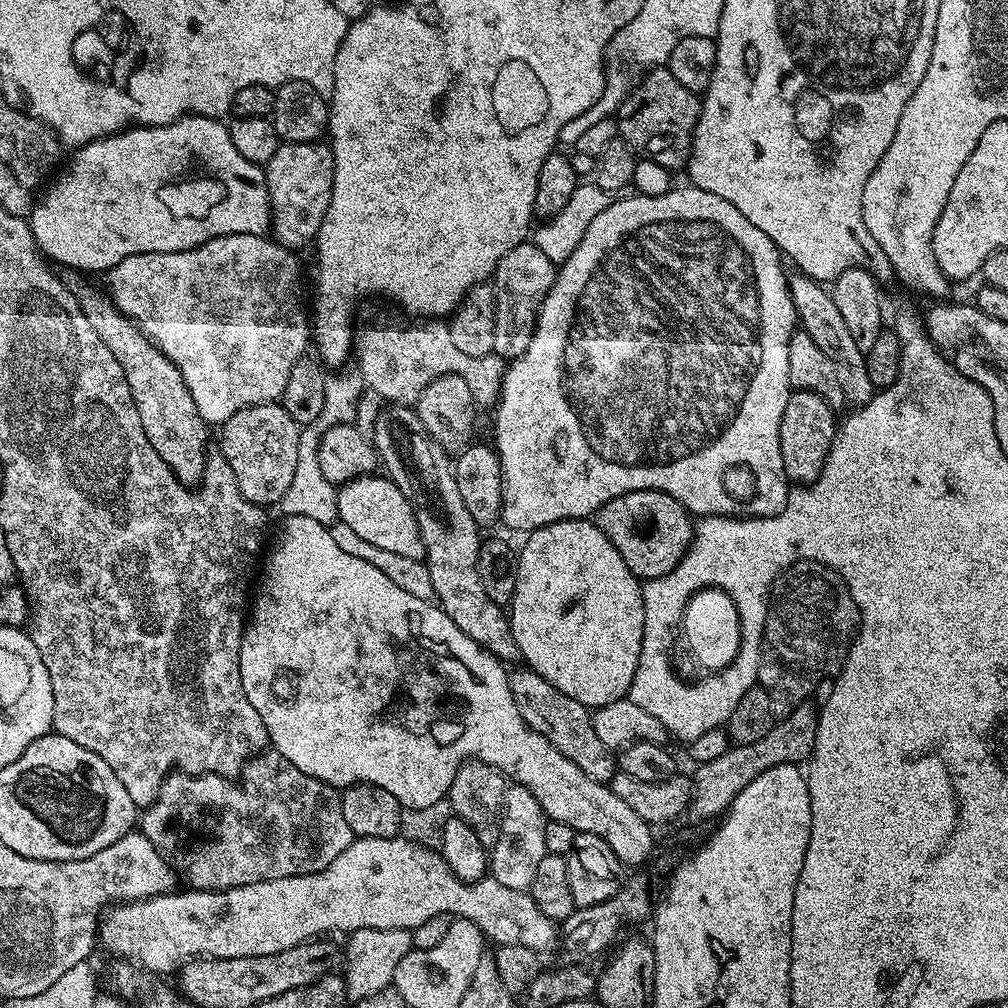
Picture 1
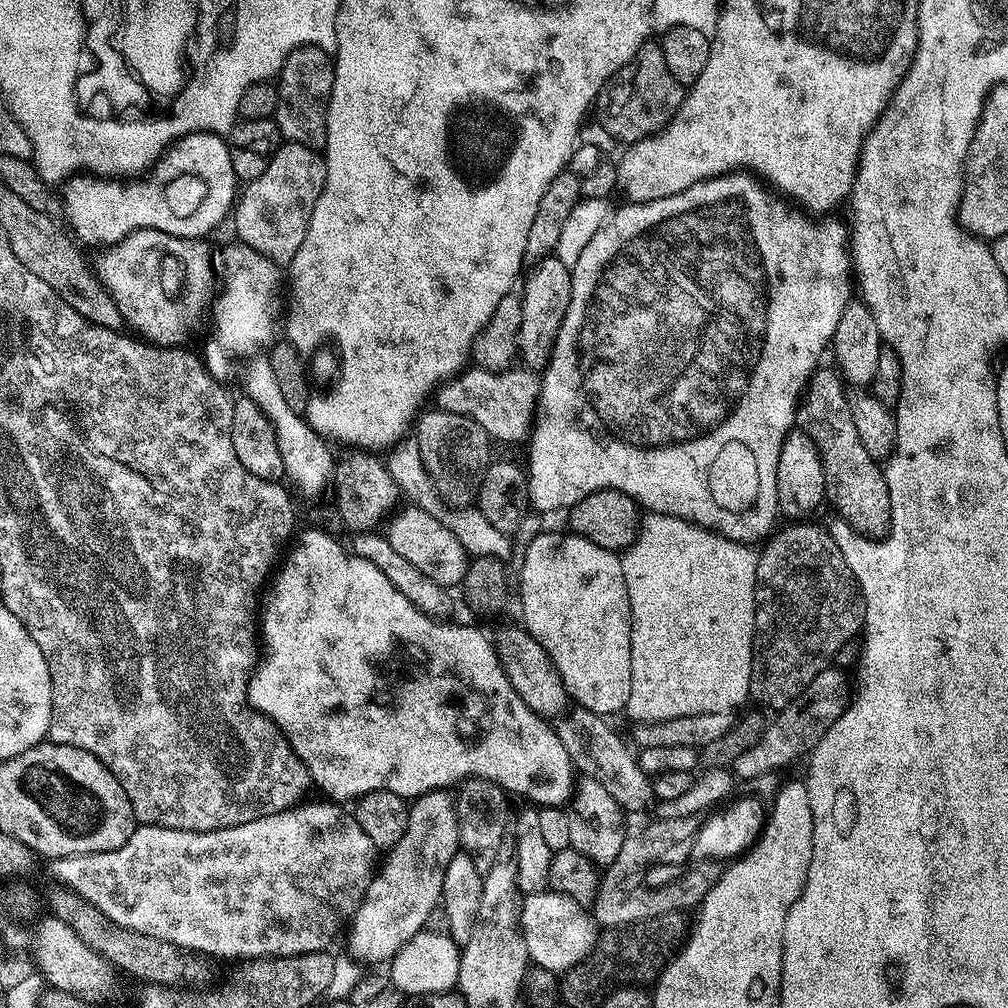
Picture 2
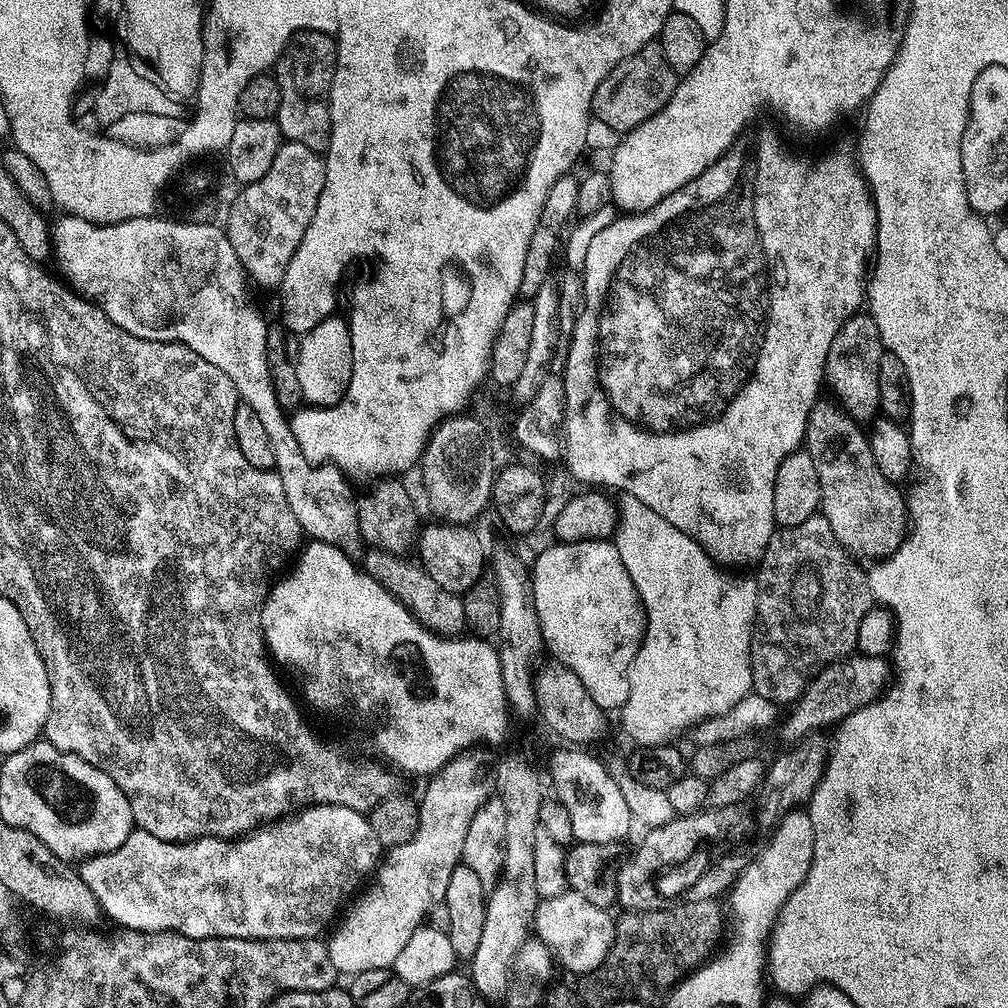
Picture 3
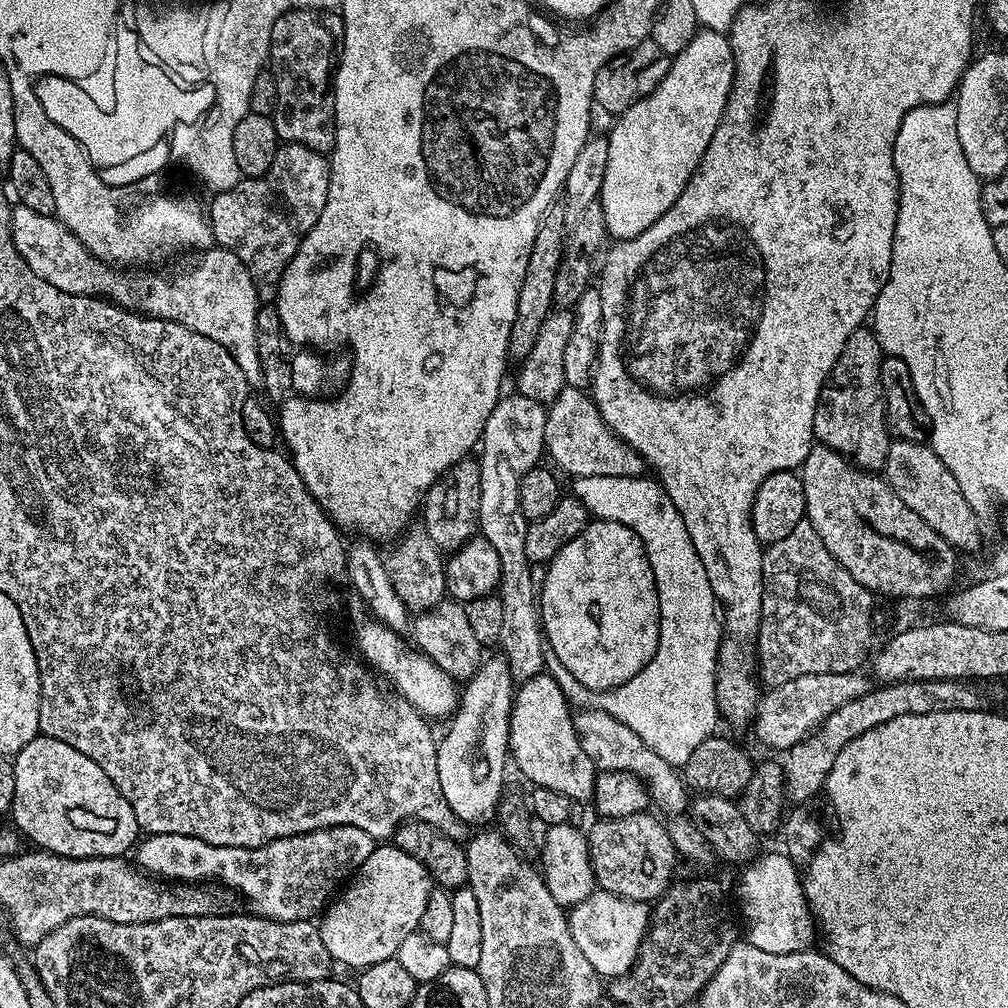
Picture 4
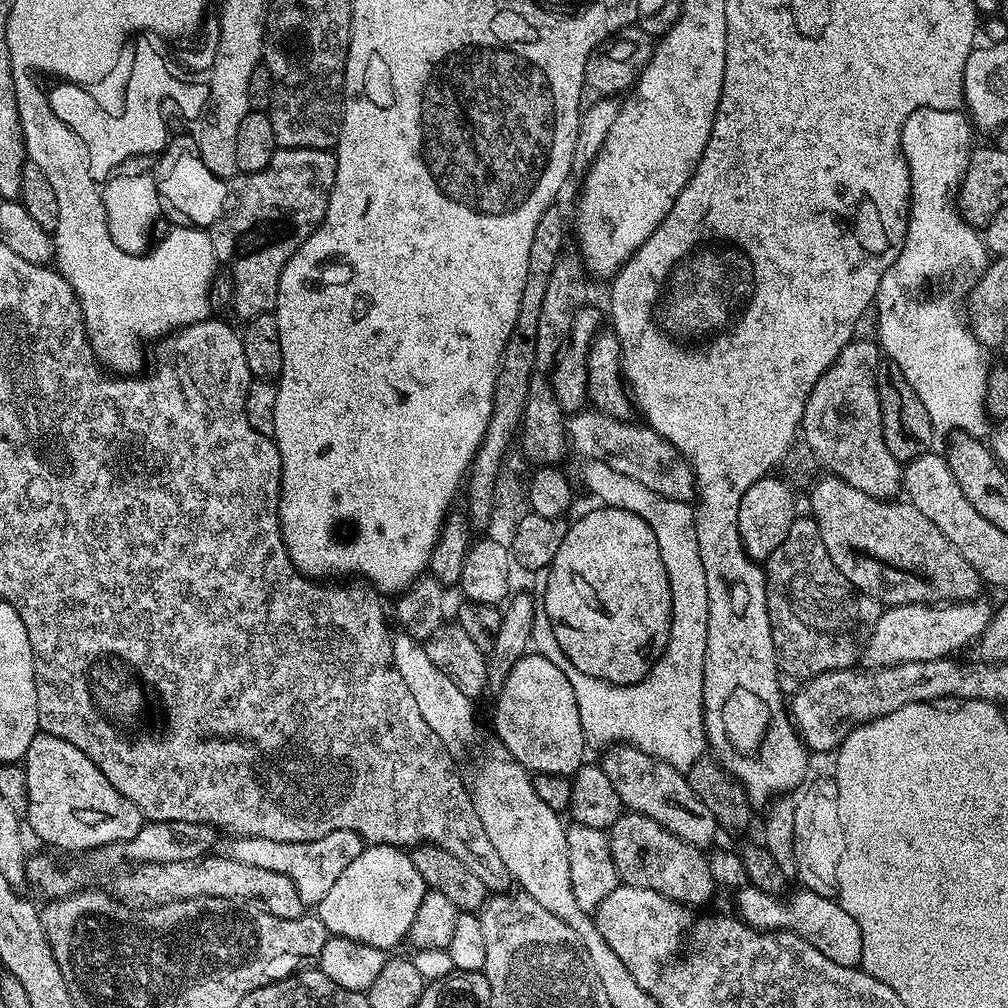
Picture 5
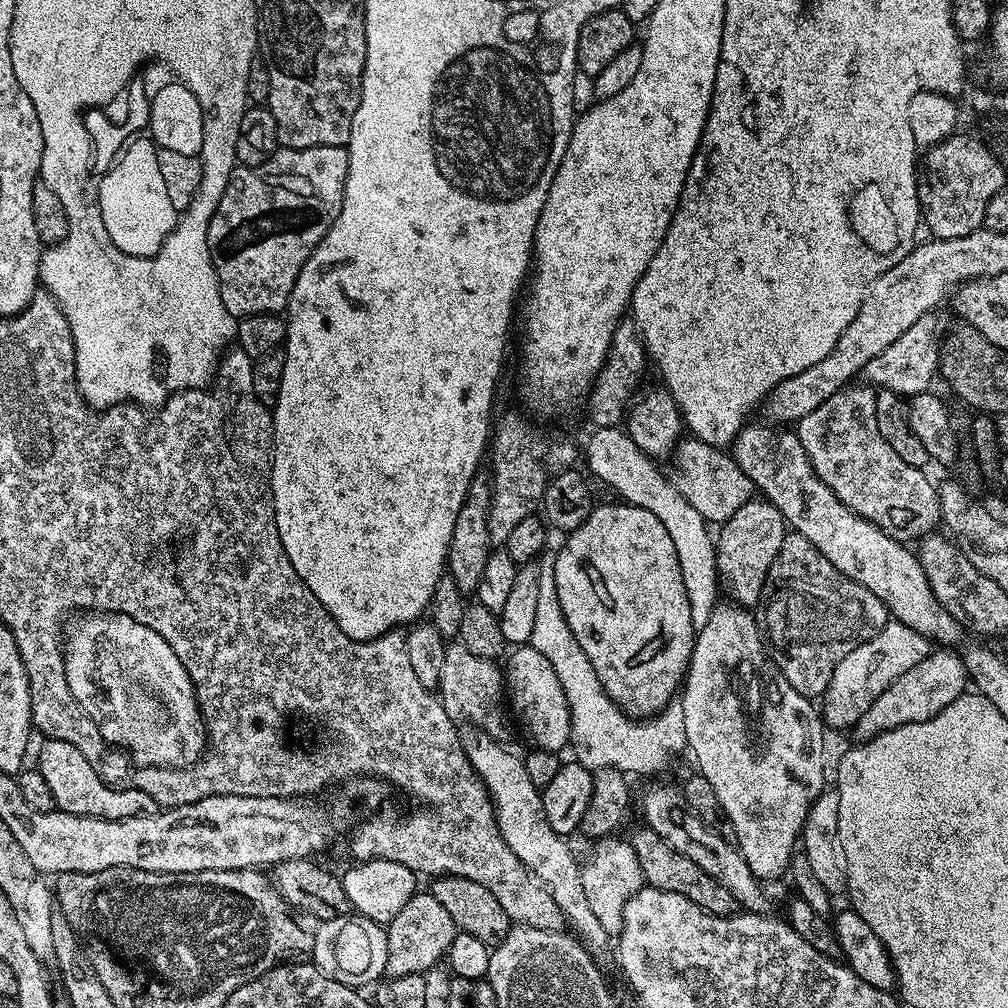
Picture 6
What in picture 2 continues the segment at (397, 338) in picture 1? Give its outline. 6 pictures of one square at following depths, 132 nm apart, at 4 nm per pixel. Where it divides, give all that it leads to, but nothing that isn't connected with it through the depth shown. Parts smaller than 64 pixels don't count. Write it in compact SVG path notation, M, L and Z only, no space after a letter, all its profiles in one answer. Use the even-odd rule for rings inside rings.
M475 366L467 367L437 389L435 405L439 411L470 417L486 430L489 439L497 443L521 443L528 438L534 423L540 379L537 373L520 367L514 366L500 372Z

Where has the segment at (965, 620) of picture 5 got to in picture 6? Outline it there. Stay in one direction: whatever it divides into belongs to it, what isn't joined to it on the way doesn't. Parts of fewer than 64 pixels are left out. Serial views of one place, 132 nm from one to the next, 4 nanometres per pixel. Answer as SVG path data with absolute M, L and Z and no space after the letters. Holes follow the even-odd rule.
M889 619L882 626L880 633L857 646L846 658L838 662L830 676L829 685L822 695L822 719L829 729L851 729L871 704L892 682L897 681L906 670L915 665L934 651L933 641L927 640L918 630L910 630L902 622Z

